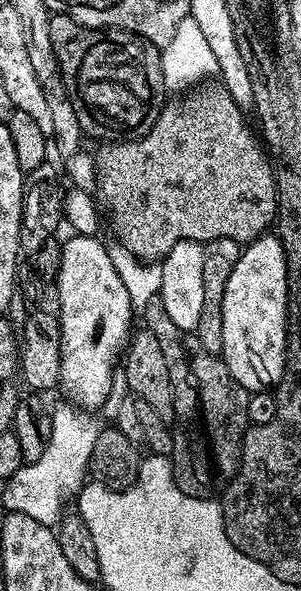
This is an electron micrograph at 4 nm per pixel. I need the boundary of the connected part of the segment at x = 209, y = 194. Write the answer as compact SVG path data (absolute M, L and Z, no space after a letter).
M203 86L195 90L200 90L200 92L192 91L190 93L192 96L184 104L177 105L176 108L164 107L158 113L155 124L138 139L107 142L100 147L103 148L100 152L96 151L94 153L94 187L96 189L99 188L99 192L97 191L98 203L105 209L106 219L107 216L111 219L111 228L115 231L116 238L119 239L116 241L144 262L162 261L163 257L169 254L169 250L173 250L173 246L177 246L177 242L182 240L206 242L217 238L233 238L233 242L237 242L240 246L246 246L251 241L256 240L258 236L264 235L270 229L267 227L270 224L272 227L273 221L276 219L279 199L275 193L275 169L265 151L264 145L261 143L260 137L256 135L253 128L253 133L251 133L251 128L247 125L248 117L237 106L237 102L233 102L233 98L227 93L226 88L222 86L216 86L216 88L207 87L211 86Z

